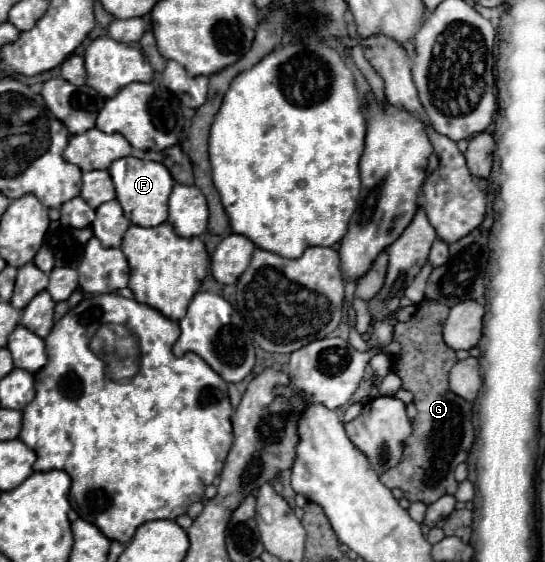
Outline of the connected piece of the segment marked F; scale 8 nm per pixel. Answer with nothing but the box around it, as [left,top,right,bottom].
[108,157,174,227]

